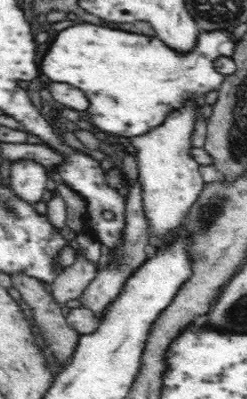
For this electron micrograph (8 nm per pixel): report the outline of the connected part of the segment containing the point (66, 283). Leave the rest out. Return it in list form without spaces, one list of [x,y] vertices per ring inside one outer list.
[[[78,249],[75,263],[68,265],[51,283],[52,296],[66,310],[66,302],[78,299],[85,288],[95,279],[100,263],[85,258],[83,250]]]

